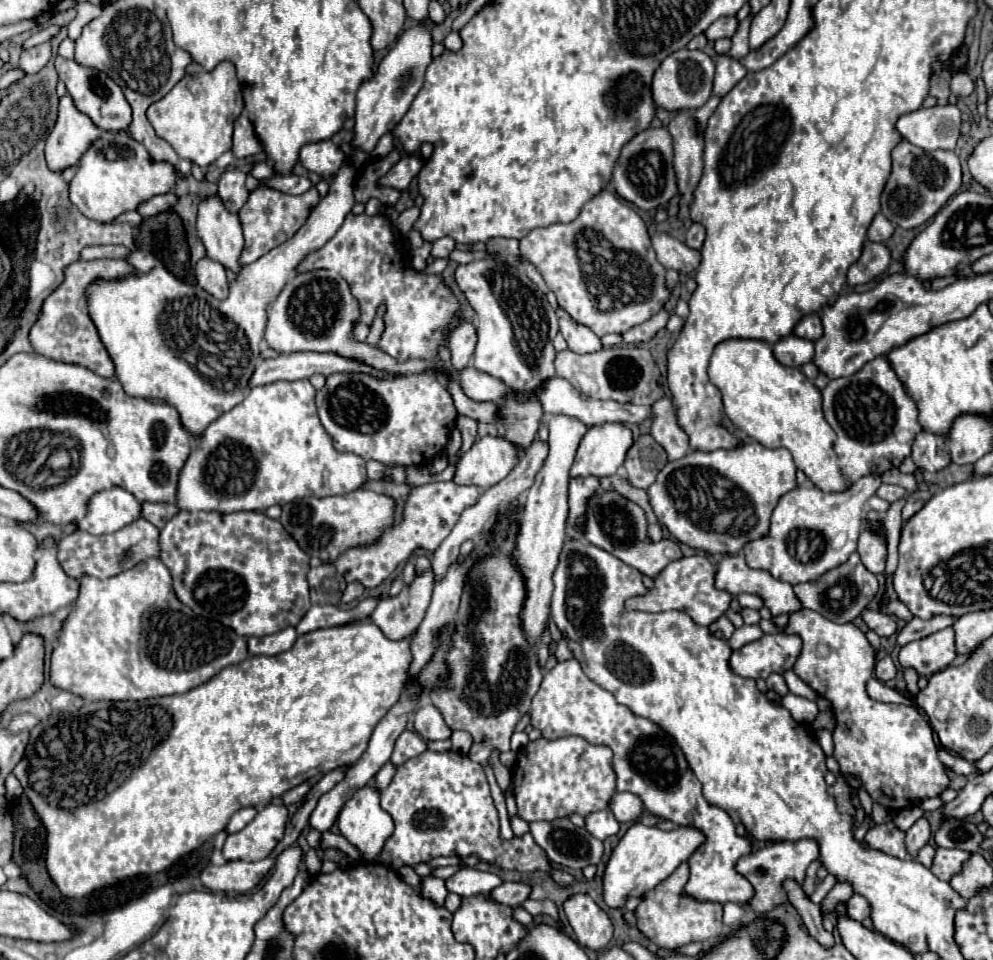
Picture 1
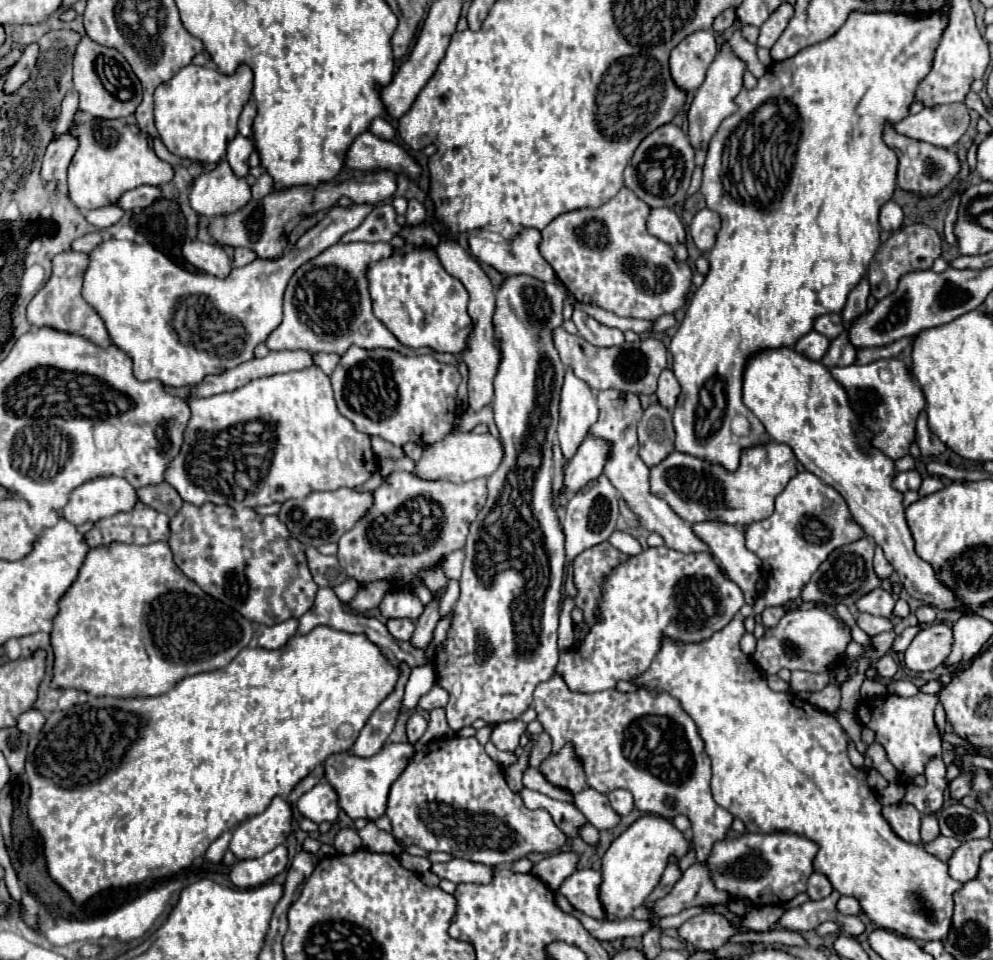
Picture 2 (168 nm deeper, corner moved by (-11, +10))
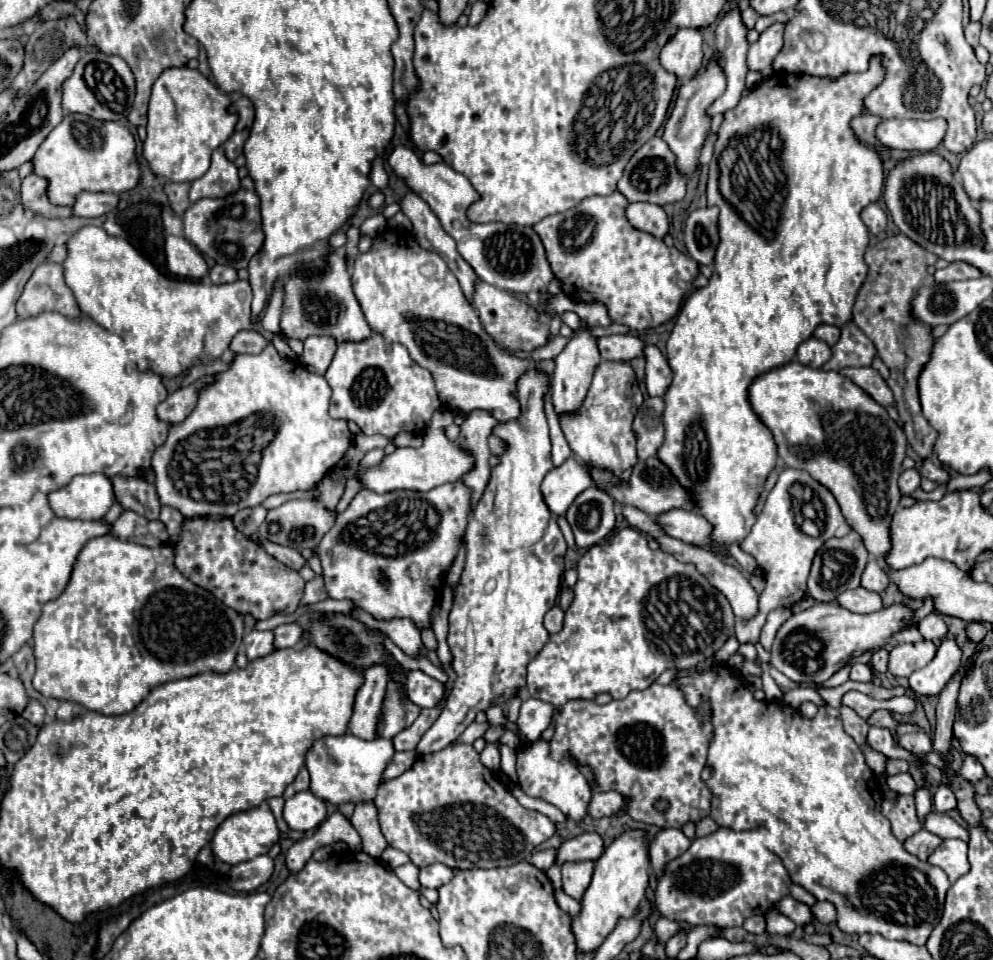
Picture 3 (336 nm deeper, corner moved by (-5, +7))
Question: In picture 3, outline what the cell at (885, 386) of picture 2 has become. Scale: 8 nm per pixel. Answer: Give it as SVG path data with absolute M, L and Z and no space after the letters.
M872 366L866 368L842 368L842 376L852 380L856 386L860 386L872 400L876 400L880 406L890 408L894 406L894 394L886 380L880 376L880 372Z

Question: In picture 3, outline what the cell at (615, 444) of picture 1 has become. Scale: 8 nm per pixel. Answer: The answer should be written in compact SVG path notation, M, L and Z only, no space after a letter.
M570 456L562 466L552 468L546 474L542 482L542 494L552 514L560 516L560 514L566 514L574 498L586 488L590 488L592 484L594 484L592 474L584 466L584 462L578 460L576 456Z

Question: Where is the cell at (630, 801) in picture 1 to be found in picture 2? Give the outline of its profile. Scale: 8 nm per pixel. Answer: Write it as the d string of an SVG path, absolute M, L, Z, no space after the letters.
M616 789L608 793L610 799L610 807L618 813L618 815L628 815L634 809L634 797L630 795L630 791L626 789Z

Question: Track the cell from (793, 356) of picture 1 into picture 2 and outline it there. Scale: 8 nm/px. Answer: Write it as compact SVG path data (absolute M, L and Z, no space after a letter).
M810 331L802 339L798 339L798 343L794 345L794 351L798 351L800 355L806 355L808 359L820 361L822 355L826 355L828 345L830 341L824 335L818 335L818 331Z

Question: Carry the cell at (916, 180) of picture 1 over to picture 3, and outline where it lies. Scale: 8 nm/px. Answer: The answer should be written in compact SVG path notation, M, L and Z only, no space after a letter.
M862 114L860 118L854 118L854 120L852 120L852 128L854 128L854 132L856 132L856 136L858 136L860 140L872 144L872 146L878 150L878 154L880 154L882 160L888 160L888 158L890 158L890 148L884 146L884 144L876 138L876 126L878 126L880 122L882 122L880 116Z

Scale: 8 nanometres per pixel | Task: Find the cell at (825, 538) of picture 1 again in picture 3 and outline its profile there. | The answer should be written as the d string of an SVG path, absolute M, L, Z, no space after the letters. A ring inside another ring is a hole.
M786 468L776 486L772 488L772 492L768 494L768 500L756 520L756 524L752 526L750 534L740 542L740 548L754 556L754 560L758 562L758 566L762 568L764 572L764 578L766 578L766 588L764 592L760 594L760 600L758 600L758 614L752 616L744 626L736 628L736 638L738 642L756 642L758 636L760 636L760 630L766 622L766 616L768 612L780 608L780 606L794 606L800 598L804 598L806 594L806 580L808 580L808 574L810 574L810 566L812 566L812 560L818 552L820 546L824 546L826 540L830 538L842 538L850 532L850 526L846 524L842 512L840 512L840 506L836 502L836 498L830 494L828 488L824 488L822 484L818 484L806 470L794 470L794 468ZM794 484L804 484L804 486L810 486L822 506L824 506L824 512L826 512L826 522L824 522L824 530L820 532L818 538L810 538L806 536L794 522L794 510L792 510L792 494L790 494L790 488Z

